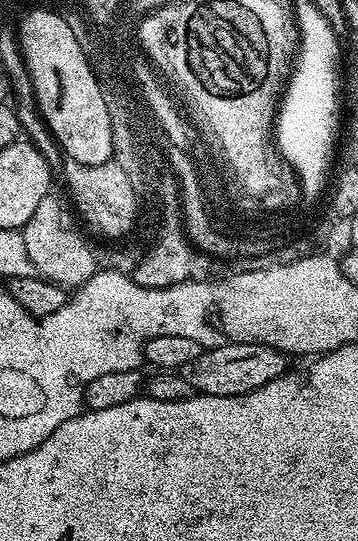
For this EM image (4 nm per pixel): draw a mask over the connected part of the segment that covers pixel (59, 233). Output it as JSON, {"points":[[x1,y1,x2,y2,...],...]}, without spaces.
{"points":[[52,194,43,197,31,213,31,221,20,232,25,242,25,255,34,272,42,279,49,279,65,289,76,289,88,281,99,269,99,263,89,248,89,243,77,232,71,216,65,212,65,207]]}

